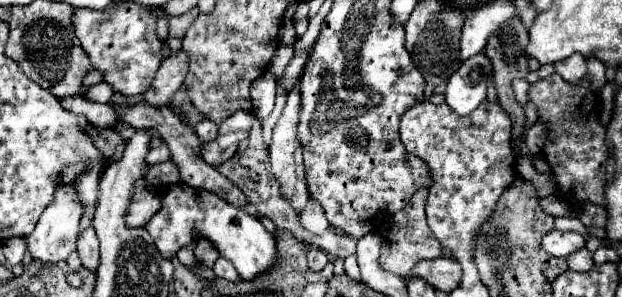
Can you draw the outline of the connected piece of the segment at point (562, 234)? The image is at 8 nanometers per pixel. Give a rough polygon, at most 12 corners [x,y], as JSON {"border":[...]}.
{"border":[[550,231],[542,247],[556,257],[586,247],[576,231]]}

